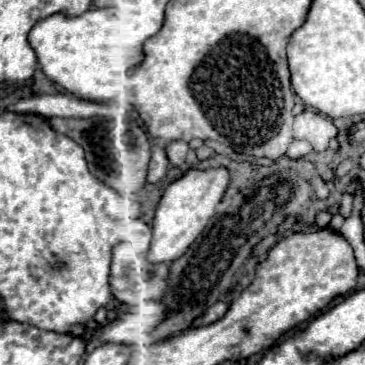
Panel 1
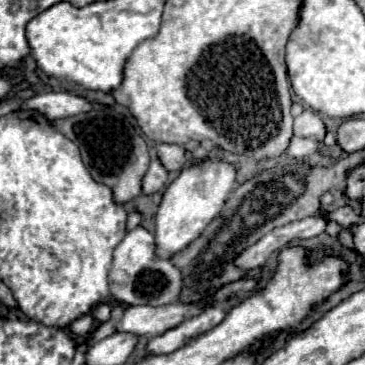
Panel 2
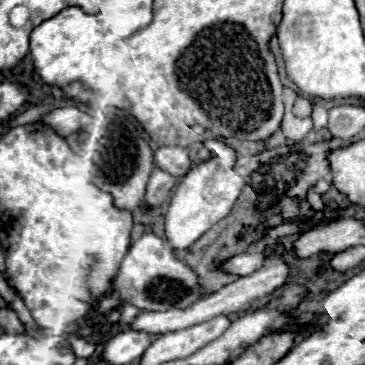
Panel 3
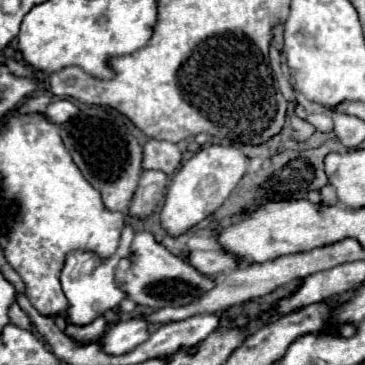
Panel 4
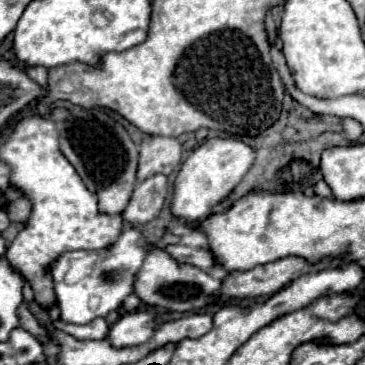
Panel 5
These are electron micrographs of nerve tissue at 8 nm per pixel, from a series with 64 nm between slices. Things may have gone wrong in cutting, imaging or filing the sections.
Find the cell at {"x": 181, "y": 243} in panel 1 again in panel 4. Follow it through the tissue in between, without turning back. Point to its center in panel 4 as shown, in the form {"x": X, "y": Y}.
{"x": 200, "y": 187}

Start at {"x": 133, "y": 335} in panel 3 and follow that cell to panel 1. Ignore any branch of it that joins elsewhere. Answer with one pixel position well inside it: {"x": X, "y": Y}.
{"x": 107, "y": 361}

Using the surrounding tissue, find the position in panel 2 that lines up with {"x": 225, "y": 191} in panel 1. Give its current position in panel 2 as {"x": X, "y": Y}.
{"x": 225, "y": 195}

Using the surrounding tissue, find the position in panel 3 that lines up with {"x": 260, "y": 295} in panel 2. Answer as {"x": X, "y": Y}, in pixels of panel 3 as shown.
{"x": 267, "y": 299}

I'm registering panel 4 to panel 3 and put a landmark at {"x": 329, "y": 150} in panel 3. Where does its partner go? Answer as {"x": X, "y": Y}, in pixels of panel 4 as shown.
{"x": 335, "y": 162}

